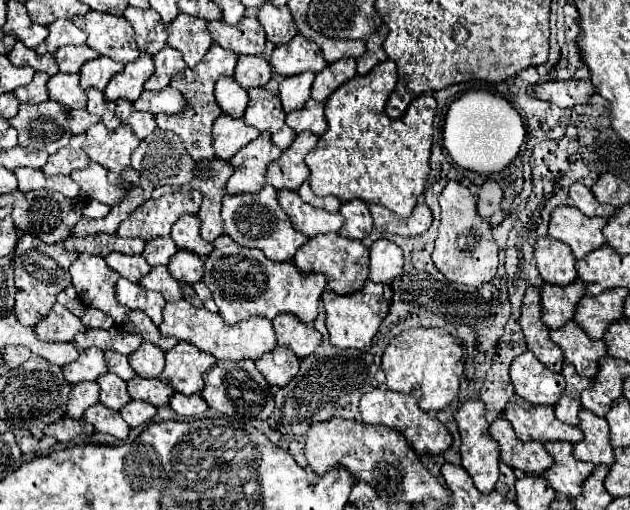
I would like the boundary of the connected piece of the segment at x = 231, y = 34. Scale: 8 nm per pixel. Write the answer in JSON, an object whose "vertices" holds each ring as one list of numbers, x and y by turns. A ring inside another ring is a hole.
{"vertices":[[243,16,239,24,229,26,223,20,207,24,213,42,237,54,261,54,265,48,265,32,255,18]]}

